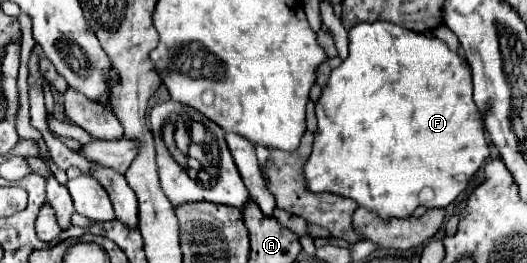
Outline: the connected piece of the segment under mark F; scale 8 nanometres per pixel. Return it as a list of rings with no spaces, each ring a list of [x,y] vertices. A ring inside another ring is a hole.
[[[387,21],[361,23],[361,25],[355,25],[355,27],[349,29],[349,57],[337,69],[333,69],[329,83],[323,89],[323,95],[315,105],[315,113],[317,113],[319,127],[317,127],[317,133],[315,133],[311,157],[305,163],[307,187],[313,193],[335,193],[335,195],[341,195],[341,197],[349,197],[349,199],[357,201],[359,205],[379,213],[383,219],[387,219],[387,215],[409,217],[419,205],[425,207],[425,209],[435,209],[435,207],[443,209],[443,207],[451,205],[463,191],[467,191],[469,181],[473,179],[477,169],[491,155],[491,147],[489,147],[489,141],[485,137],[483,113],[473,103],[473,83],[471,83],[471,69],[469,69],[467,61],[459,53],[451,51],[437,37],[425,37],[421,33],[407,31],[407,29],[403,29],[395,23],[387,23]]]

